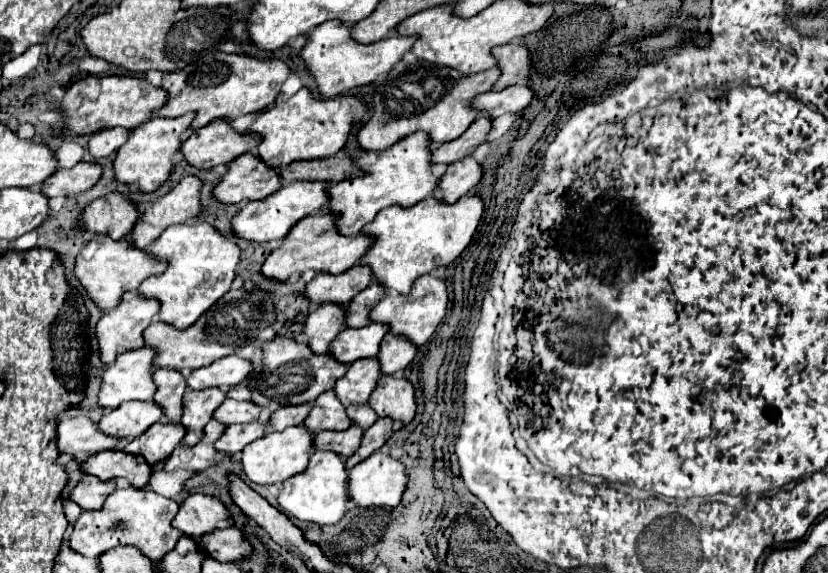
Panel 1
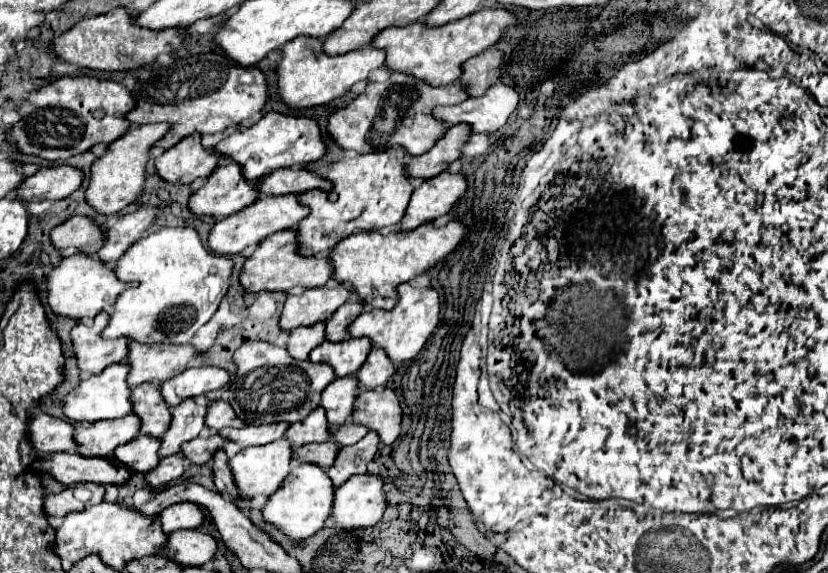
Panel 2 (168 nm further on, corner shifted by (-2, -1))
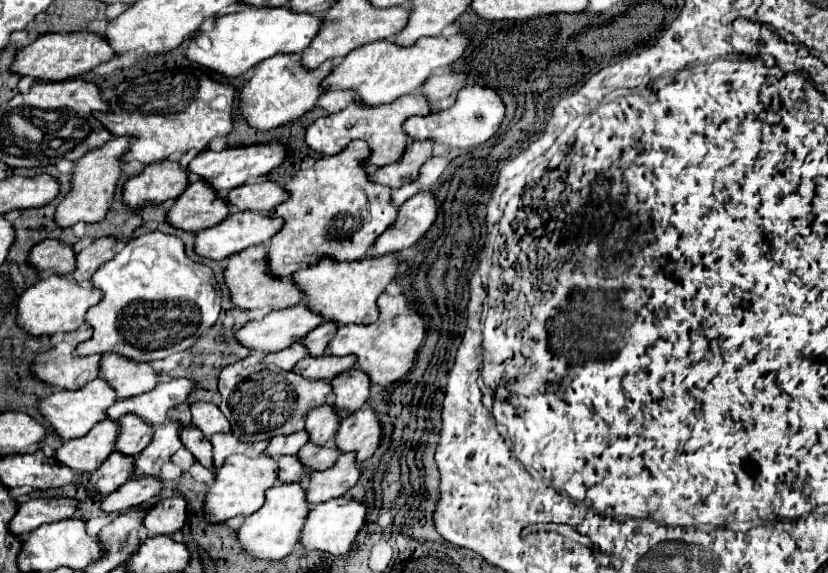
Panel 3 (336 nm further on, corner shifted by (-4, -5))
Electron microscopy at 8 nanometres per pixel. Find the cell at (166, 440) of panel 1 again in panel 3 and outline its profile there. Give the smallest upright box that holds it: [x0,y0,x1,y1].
[86,453,134,497]

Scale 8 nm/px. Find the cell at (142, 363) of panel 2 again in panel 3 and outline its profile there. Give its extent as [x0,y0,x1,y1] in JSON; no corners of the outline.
[98,355,160,399]

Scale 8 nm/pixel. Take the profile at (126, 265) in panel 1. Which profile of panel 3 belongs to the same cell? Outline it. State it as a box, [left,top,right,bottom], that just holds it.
[16,275,100,337]

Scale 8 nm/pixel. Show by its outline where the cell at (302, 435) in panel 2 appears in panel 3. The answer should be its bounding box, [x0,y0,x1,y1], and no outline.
[264,431,308,457]

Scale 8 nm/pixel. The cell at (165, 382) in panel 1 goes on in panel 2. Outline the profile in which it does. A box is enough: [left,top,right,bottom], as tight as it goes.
[132,383,170,437]

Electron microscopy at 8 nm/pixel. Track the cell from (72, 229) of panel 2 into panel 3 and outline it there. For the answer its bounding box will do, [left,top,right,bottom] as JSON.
[28,239,76,277]

